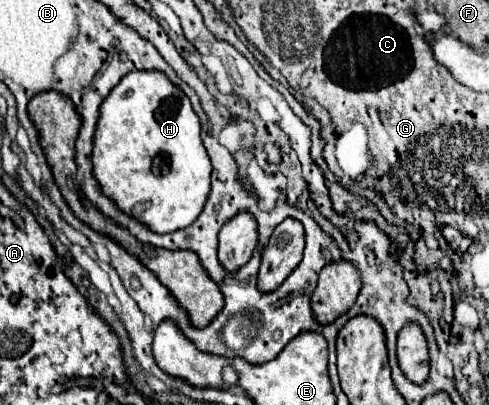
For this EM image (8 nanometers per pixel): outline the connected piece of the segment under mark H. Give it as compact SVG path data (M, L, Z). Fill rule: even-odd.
M160 71L128 73L102 101L92 139L92 175L114 205L146 225L152 233L172 233L188 227L200 215L210 193L210 159L200 139L200 121L188 97Z

